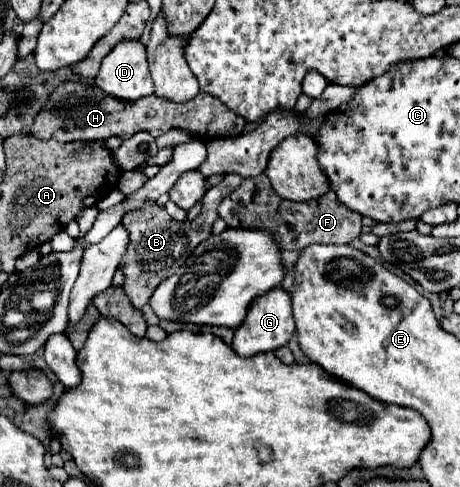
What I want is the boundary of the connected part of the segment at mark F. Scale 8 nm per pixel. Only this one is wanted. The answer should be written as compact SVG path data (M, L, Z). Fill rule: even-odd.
M264 173L258 177L244 179L238 189L234 189L218 207L218 215L232 229L252 229L260 227L260 231L272 231L276 235L276 243L280 249L302 251L312 243L336 243L348 245L362 231L362 217L350 209L346 209L334 191L328 191L320 199L312 199L306 203L294 203L278 197L270 187L270 181Z

